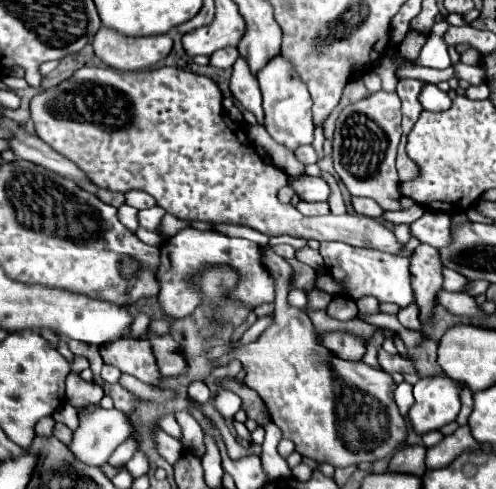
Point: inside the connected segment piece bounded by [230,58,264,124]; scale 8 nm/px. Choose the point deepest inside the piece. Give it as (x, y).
(244, 86)

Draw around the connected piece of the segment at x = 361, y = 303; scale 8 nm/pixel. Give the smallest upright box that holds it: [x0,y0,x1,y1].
[356,296,378,314]

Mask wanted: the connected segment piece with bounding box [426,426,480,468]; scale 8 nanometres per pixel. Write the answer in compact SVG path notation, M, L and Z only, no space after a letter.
M460 426L454 434L444 436L436 446L428 448L426 452L426 466L428 468L442 468L446 464L450 464L456 456L460 456L464 450L474 450L474 446L480 446L468 426Z

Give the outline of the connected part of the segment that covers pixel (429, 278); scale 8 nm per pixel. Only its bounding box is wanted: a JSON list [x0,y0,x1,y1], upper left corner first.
[410,244,442,320]

